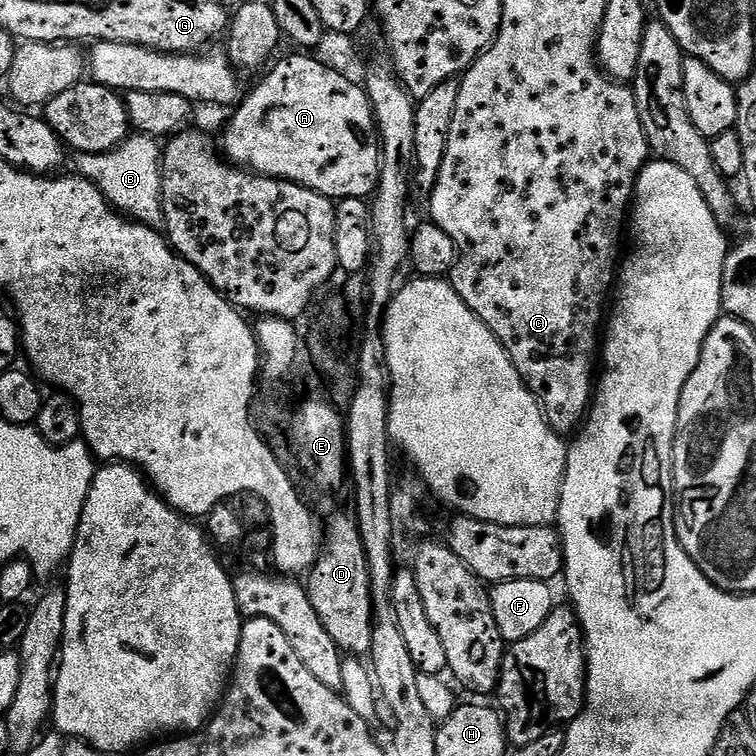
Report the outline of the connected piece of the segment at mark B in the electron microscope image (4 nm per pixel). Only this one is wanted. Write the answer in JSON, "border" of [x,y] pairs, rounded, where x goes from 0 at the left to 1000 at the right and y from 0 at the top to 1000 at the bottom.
{"border":[[[175,177],[151,198],[144,201],[108,201],[99,209],[102,210],[99,226],[116,237],[143,263],[144,270],[155,280],[183,296],[216,298],[214,196],[208,181]]]}

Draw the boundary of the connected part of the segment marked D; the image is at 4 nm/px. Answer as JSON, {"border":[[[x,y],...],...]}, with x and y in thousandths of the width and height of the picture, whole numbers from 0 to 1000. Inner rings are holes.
{"border":[[[464,676],[444,677],[427,694],[429,701],[429,722],[423,726],[423,735],[418,741],[417,751],[411,753],[405,762],[405,776],[407,780],[407,790],[415,802],[415,807],[421,812],[421,817],[426,817],[426,828],[431,828],[431,839],[437,839],[437,844],[442,844],[442,849],[447,853],[451,864],[460,865],[467,862],[468,866],[476,868],[491,864],[492,851],[495,849],[495,828],[492,827],[492,771],[489,770],[489,749],[484,738],[484,728],[479,722],[479,712],[476,710],[476,698],[471,693],[471,684]]]}

